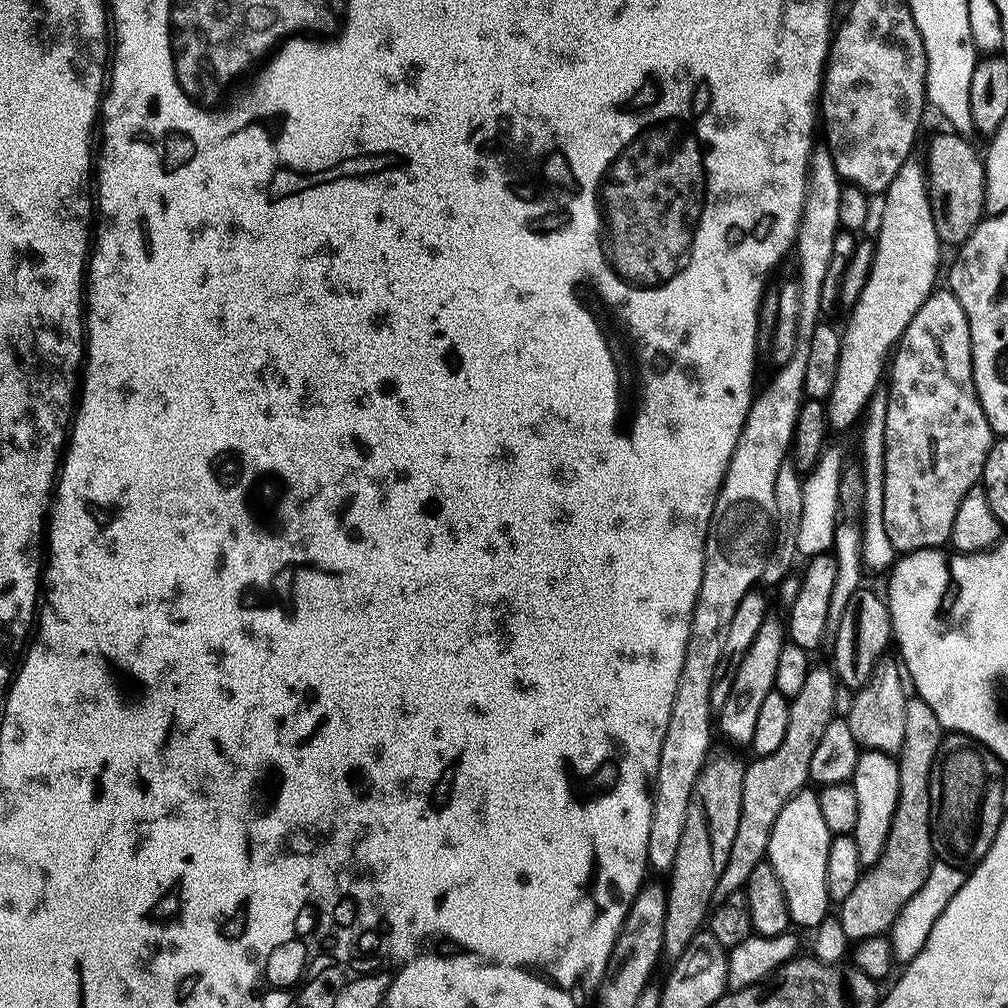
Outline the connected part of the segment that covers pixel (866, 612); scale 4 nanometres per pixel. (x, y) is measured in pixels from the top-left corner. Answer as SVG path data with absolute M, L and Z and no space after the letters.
M861 590L854 594L854 598L850 598L850 606L846 606L846 614L840 623L838 634L834 637L834 644L836 644L836 676L837 681L841 685L853 690L865 688L870 682L870 678L874 674L874 670L880 665L881 660L885 657L887 652L884 652L893 643L894 637L892 635L892 615L888 609L885 597L880 596L876 592L867 592Z

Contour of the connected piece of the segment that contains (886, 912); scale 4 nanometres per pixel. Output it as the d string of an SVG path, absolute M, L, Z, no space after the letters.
M919 698L909 699L906 738L898 753L898 810L894 814L894 826L890 826L890 838L886 838L886 850L882 850L882 858L876 867L865 871L854 894L850 894L850 898L838 908L838 919L849 942L888 936L910 898L914 898L914 894L926 886L926 878L930 878L930 870L937 859L930 822L930 778L945 735L946 729L940 725L938 714L930 710L928 703Z

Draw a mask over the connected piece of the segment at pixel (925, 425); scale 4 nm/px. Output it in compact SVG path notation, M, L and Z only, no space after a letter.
M952 291L933 292L922 310L914 314L914 322L910 322L891 361L887 388L888 409L884 412L884 521L890 546L897 554L943 549L951 541L954 521L966 494L981 487L986 458L990 458L994 443L994 433L982 410L974 382L970 322L966 318L966 310L962 310L962 302L954 298Z

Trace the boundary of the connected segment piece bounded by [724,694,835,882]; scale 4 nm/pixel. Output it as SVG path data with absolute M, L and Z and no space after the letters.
M805 694L790 702L789 729L786 730L781 749L770 756L757 757L755 763L747 767L746 778L743 780L742 819L727 864L725 881L747 882L757 866L767 859L773 826L777 824L782 810L811 781L810 763L814 760L814 753L822 742L827 726L835 719L835 699L830 694L812 695Z

